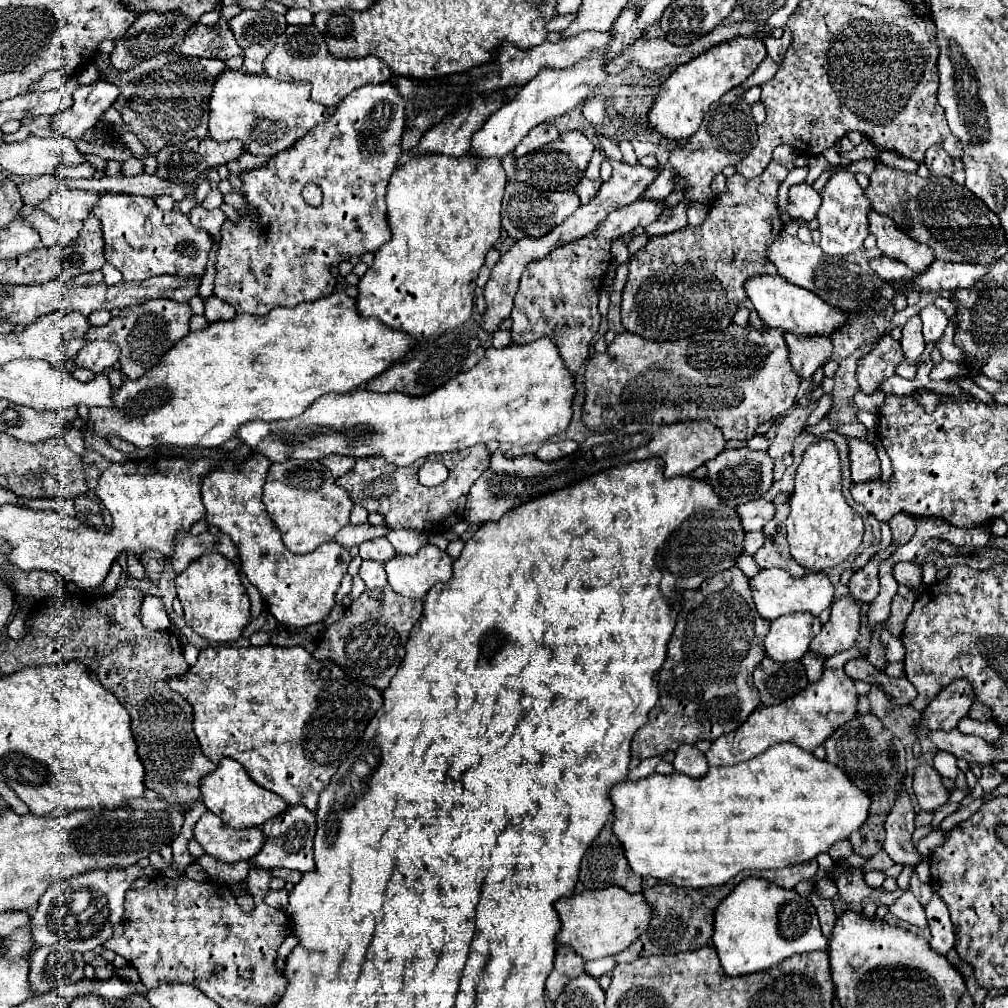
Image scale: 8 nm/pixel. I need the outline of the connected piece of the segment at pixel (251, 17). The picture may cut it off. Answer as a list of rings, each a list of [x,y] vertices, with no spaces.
[[[242,10],[228,20],[236,42],[244,50],[244,70],[248,74],[262,74],[264,58],[274,48],[278,36],[286,30],[284,14],[262,10]]]

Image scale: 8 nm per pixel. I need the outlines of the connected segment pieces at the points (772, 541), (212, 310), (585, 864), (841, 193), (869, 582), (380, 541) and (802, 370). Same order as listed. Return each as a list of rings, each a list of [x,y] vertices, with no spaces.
[[[780,492],[774,498],[776,514],[764,526],[764,546],[754,554],[754,560],[760,568],[784,568],[796,578],[802,578],[806,570],[790,556],[790,548],[786,544],[786,518],[790,512],[790,496]]]
[[[210,296],[210,298],[204,298],[204,316],[210,322],[232,320],[236,316],[236,310],[228,302],[220,300],[218,296]]]
[[[606,824],[592,842],[580,864],[580,880],[586,888],[622,886],[626,892],[642,892],[642,878],[632,872],[624,856],[622,842],[614,836],[612,824]]]
[[[838,172],[832,174],[826,186],[820,190],[822,206],[818,212],[820,222],[820,248],[826,252],[826,256],[848,256],[852,252],[862,250],[862,244],[866,240],[868,232],[868,210],[870,202],[864,196],[864,190],[858,186],[852,172]]]
[[[882,550],[872,556],[864,568],[856,570],[856,574],[852,576],[848,588],[850,588],[850,596],[852,600],[870,604],[876,596],[878,596],[878,566],[882,560],[886,560],[888,556],[882,554]]]
[[[374,538],[374,540],[368,540],[364,542],[360,548],[360,556],[362,560],[376,560],[376,562],[386,562],[390,558],[396,556],[392,544],[386,540],[386,538]]]
[[[784,334],[784,340],[788,344],[790,364],[796,376],[800,376],[800,380],[808,380],[832,356],[832,342],[826,336],[796,338],[790,334]]]

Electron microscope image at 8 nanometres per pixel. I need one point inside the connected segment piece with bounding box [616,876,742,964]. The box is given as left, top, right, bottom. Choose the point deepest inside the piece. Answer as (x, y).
(682, 920)

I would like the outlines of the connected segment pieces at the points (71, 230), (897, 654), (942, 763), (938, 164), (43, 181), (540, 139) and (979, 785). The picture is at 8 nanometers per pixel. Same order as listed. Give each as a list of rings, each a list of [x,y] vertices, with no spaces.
[[[34,212],[28,222],[40,234],[44,246],[66,246],[74,242],[82,230],[82,222],[58,222],[44,216],[44,212]]]
[[[882,628],[880,640],[888,646],[888,662],[902,662],[904,658],[904,646],[898,636],[894,636],[888,628]]]
[[[938,752],[938,754],[936,754],[936,758],[934,758],[934,768],[936,768],[936,770],[942,774],[942,776],[946,776],[946,778],[954,780],[958,790],[970,792],[970,788],[968,788],[968,782],[966,782],[966,776],[964,776],[964,772],[962,772],[962,770],[956,766],[956,758],[954,758],[954,754]]]
[[[930,148],[930,152],[925,154],[923,163],[928,166],[932,176],[952,176],[954,172],[954,164],[942,148]]]
[[[42,176],[42,178],[34,178],[34,180],[28,180],[28,182],[22,182],[18,184],[18,192],[22,196],[22,200],[30,206],[34,206],[34,202],[42,200],[44,196],[48,196],[54,188],[58,188],[62,182],[60,178],[56,176]]]
[[[548,122],[538,124],[538,126],[532,128],[532,130],[528,132],[528,136],[516,146],[516,150],[512,152],[512,156],[514,156],[514,158],[526,156],[528,152],[532,152],[532,150],[536,150],[536,148],[542,148],[544,144],[556,140],[558,136],[560,136],[560,134],[558,134],[558,130],[556,130],[554,124],[548,124]]]
[[[990,765],[982,766],[982,775],[978,779],[975,788],[972,791],[972,796],[979,798],[980,795],[991,793],[1001,783],[1005,782],[1006,778]]]

